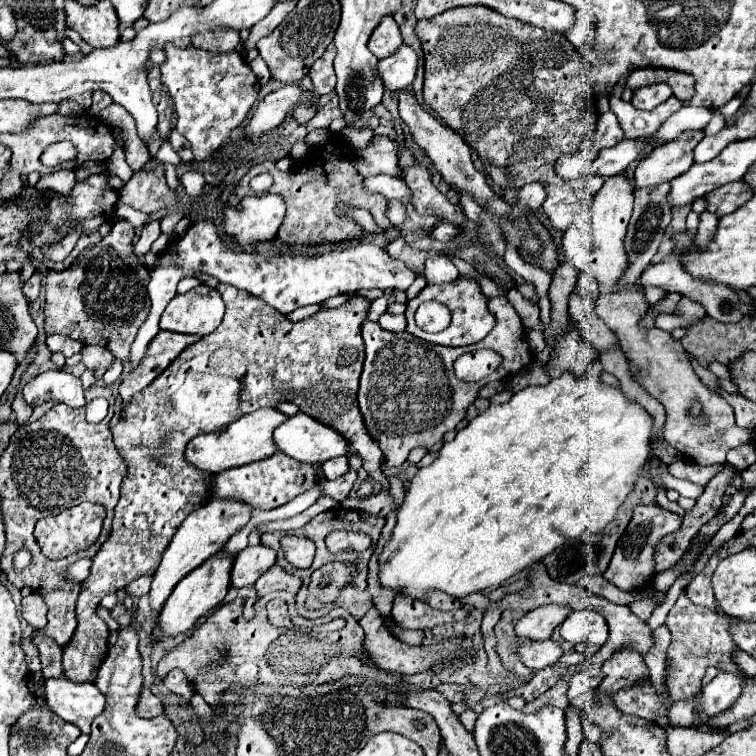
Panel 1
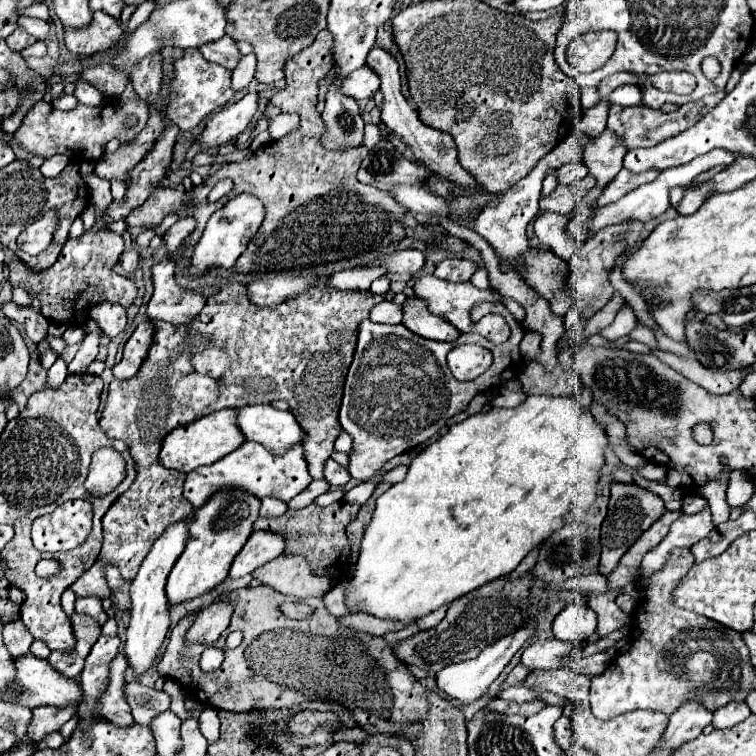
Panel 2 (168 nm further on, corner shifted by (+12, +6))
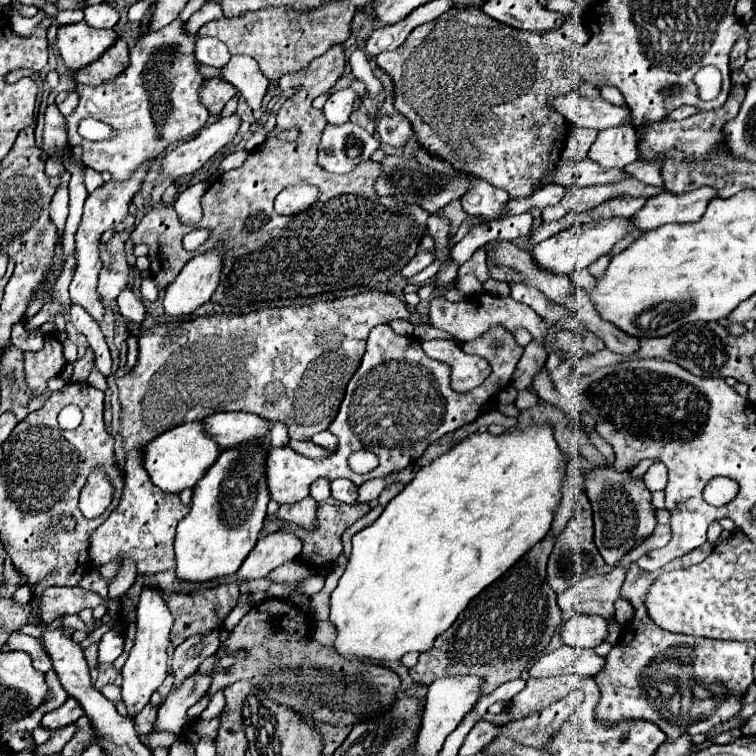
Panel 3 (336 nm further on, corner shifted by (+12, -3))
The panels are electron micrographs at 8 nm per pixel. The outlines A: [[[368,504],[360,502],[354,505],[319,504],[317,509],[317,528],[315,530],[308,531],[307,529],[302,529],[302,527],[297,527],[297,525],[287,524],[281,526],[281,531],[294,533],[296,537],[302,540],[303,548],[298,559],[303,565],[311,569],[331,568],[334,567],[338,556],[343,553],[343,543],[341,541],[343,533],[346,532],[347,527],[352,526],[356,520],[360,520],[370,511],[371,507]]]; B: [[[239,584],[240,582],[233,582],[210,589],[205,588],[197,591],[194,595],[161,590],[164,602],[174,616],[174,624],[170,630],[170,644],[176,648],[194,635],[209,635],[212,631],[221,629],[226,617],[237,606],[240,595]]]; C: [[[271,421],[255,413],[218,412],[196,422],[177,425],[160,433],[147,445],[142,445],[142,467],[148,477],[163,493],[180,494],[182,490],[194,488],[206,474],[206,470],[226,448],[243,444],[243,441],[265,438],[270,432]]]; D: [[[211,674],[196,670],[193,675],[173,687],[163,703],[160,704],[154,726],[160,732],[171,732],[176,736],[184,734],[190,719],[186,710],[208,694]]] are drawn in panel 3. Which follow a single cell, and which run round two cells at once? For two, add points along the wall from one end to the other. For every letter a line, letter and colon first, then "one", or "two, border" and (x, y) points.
A: one
B: one
C: two, border (201, 420), (203, 431), (221, 449)
D: one

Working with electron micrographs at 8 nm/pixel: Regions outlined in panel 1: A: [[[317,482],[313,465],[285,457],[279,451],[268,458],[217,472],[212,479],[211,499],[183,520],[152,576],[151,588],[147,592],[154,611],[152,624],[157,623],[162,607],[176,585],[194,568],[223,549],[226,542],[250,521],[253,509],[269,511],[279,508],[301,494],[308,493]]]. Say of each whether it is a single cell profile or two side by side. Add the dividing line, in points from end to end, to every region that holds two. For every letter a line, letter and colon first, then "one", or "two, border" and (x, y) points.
A: two, border (211, 499), (231, 498), (247, 503), (252, 509)

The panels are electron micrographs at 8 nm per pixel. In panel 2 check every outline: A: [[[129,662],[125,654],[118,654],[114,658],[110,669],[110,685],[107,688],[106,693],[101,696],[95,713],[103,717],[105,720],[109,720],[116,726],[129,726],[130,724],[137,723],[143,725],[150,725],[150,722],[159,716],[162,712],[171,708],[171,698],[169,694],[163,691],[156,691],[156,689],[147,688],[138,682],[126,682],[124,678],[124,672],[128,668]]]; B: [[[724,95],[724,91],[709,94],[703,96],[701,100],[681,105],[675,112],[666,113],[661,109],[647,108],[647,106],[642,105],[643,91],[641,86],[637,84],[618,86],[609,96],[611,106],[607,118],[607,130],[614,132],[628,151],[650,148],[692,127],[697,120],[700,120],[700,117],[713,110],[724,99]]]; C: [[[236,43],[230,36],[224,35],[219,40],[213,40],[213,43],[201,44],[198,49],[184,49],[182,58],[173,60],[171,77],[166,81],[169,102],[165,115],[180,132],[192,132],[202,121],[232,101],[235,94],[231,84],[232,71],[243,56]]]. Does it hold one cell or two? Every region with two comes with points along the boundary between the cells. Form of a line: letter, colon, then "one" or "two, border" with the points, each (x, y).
A: two, border (126, 682), (124, 689), (125, 699), (135, 722)
B: two, border (611, 104), (617, 103), (624, 106), (641, 105)
C: two, border (198, 49), (205, 59), (220, 63), (231, 71)

